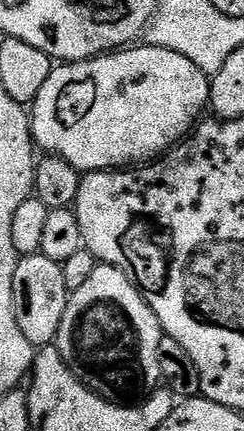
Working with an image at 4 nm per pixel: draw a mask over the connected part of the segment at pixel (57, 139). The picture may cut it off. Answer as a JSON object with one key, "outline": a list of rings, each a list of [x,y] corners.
{"outline":[[[132,45],[127,49],[117,49],[97,55],[95,59],[83,59],[81,63],[60,63],[53,66],[50,77],[46,77],[46,85],[42,85],[42,93],[38,93],[36,102],[31,104],[32,141],[39,150],[41,147],[44,153],[66,161],[74,170],[81,173],[128,169],[133,165],[144,165],[175,147],[177,143],[181,142],[195,128],[198,120],[205,114],[203,111],[206,111],[206,108],[209,106],[209,86],[209,76],[204,75],[202,69],[198,69],[198,65],[194,65],[194,61],[186,61],[186,57],[182,57],[182,53],[174,53],[170,49],[162,49],[161,47]]]}

